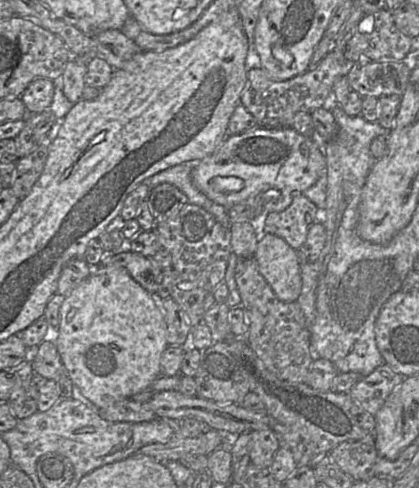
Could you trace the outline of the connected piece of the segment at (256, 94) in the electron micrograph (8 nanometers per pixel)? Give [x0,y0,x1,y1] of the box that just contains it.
[240,51,354,127]

